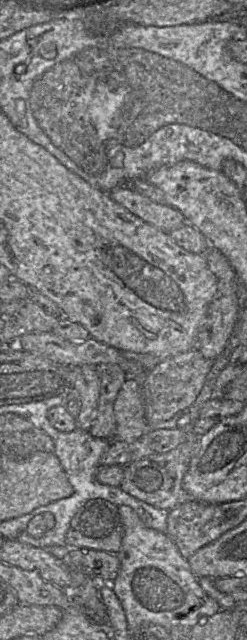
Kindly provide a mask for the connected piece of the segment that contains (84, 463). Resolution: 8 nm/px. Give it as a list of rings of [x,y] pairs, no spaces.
[[[45,419],[45,430],[48,430],[53,436],[57,437],[57,449],[54,450],[54,454],[58,457],[62,468],[67,474],[68,480],[73,487],[73,494],[67,498],[59,499],[60,502],[54,501],[50,503],[49,513],[53,514],[55,518],[55,525],[51,530],[47,531],[40,538],[33,538],[24,530],[18,536],[18,541],[42,549],[66,545],[66,534],[72,518],[88,500],[96,498],[105,499],[116,506],[129,506],[138,514],[147,527],[165,534],[167,533],[168,510],[151,506],[126,493],[119,486],[104,485],[97,481],[96,474],[101,467],[100,460],[109,448],[112,440],[96,438],[91,435],[90,431],[85,431],[77,427],[71,432],[62,432],[53,427],[48,419]]]

